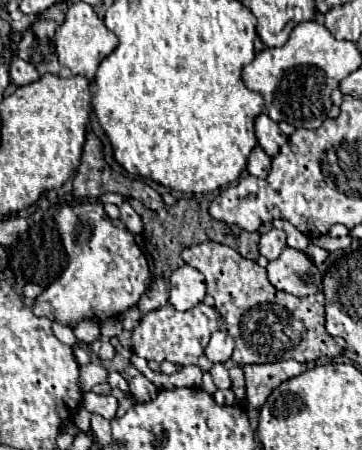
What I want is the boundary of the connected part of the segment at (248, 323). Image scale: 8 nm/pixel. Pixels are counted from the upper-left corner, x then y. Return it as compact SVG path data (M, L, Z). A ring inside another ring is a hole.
M217 242L185 248L181 258L205 276L207 294L215 298L215 310L221 314L225 330L235 340L233 362L239 366L281 360L315 362L343 352L345 340L333 338L325 330L325 298L321 292L307 298L281 292L269 282L267 270L255 260L247 260L237 250Z

